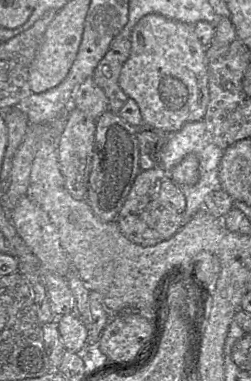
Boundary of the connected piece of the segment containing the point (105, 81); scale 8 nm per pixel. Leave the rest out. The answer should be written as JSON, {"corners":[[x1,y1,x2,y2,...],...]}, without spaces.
{"corners":[[130,38,121,40,115,46,110,46,93,72,94,82,103,89,108,98,109,109,114,113,118,113,129,98,120,87,118,80,130,52]]}

